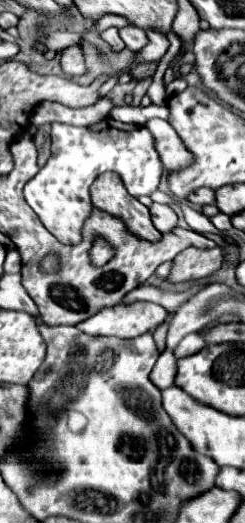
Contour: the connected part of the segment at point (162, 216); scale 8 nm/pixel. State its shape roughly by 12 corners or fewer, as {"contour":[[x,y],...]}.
{"contour":[[152,204],[150,216],[160,232],[176,228],[176,212],[166,204]]}

